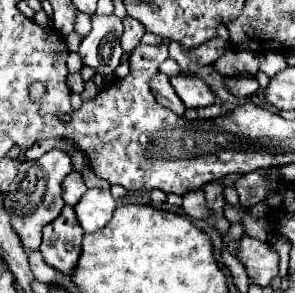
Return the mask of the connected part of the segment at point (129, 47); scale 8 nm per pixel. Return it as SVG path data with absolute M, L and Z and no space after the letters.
M125 17L123 25L125 25L125 31L121 35L121 47L125 53L131 53L139 45L141 37L145 35L145 27L137 19L131 19L131 17Z

